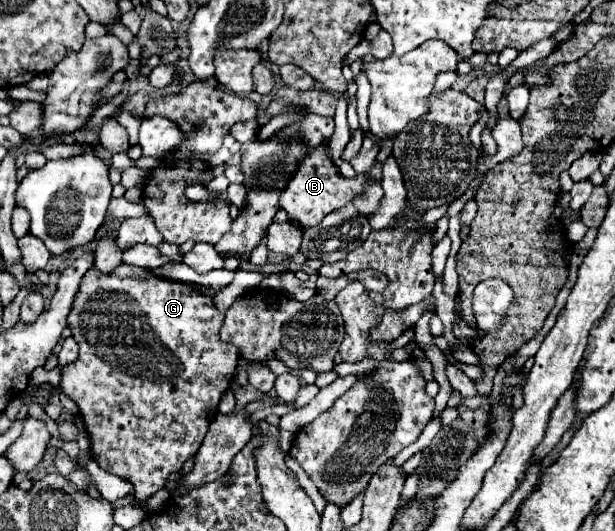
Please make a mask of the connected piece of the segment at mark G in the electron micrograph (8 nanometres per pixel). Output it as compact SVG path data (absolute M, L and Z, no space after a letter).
M122 262L114 272L110 274L102 274L96 266L92 266L82 282L80 282L80 290L74 298L72 310L68 314L68 328L72 330L72 338L78 342L80 352L78 352L78 360L72 364L62 366L62 380L60 380L60 390L64 394L68 394L80 408L80 416L84 418L86 424L86 432L90 434L90 442L92 442L92 456L98 460L100 468L104 468L110 474L116 474L124 480L128 480L134 486L134 496L144 502L148 496L152 496L154 492L158 492L160 488L166 486L168 478L172 474L178 474L180 468L184 466L184 462L194 456L206 436L208 424L216 418L218 414L218 402L220 396L230 388L230 382L234 378L234 372L238 368L238 360L240 360L240 350L234 344L222 342L218 338L218 330L224 322L224 312L216 308L214 300L210 296L200 294L198 290L194 290L192 286L186 286L182 282L174 282L174 280L166 280L166 278L158 278L154 276L150 270L140 268L140 266L132 266Z

